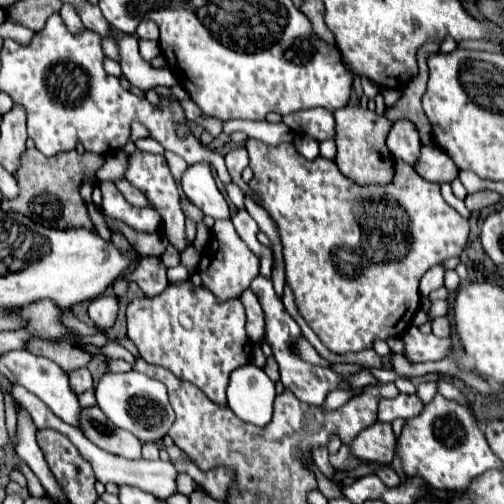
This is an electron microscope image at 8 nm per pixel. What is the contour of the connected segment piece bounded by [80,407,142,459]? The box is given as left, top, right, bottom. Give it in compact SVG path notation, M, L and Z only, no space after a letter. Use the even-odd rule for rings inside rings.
M84 407L80 413L80 431L104 451L122 455L128 459L140 459L142 443L124 429L110 423L98 407Z

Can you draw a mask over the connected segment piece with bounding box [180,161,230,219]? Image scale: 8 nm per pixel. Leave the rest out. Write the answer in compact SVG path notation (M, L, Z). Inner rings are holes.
M206 161L190 165L182 177L180 187L184 195L204 211L204 215L210 215L212 219L230 219L228 201L218 191L212 177L212 167Z

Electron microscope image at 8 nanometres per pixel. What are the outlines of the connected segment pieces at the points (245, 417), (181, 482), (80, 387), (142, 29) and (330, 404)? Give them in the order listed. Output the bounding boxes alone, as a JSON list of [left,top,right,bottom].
[[228,363,274,427],[176,473,196,495],[70,367,92,393],[136,21,160,41],[324,389,352,409]]

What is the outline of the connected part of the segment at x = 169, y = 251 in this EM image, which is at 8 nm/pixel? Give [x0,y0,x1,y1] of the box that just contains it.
[161,245,180,268]

